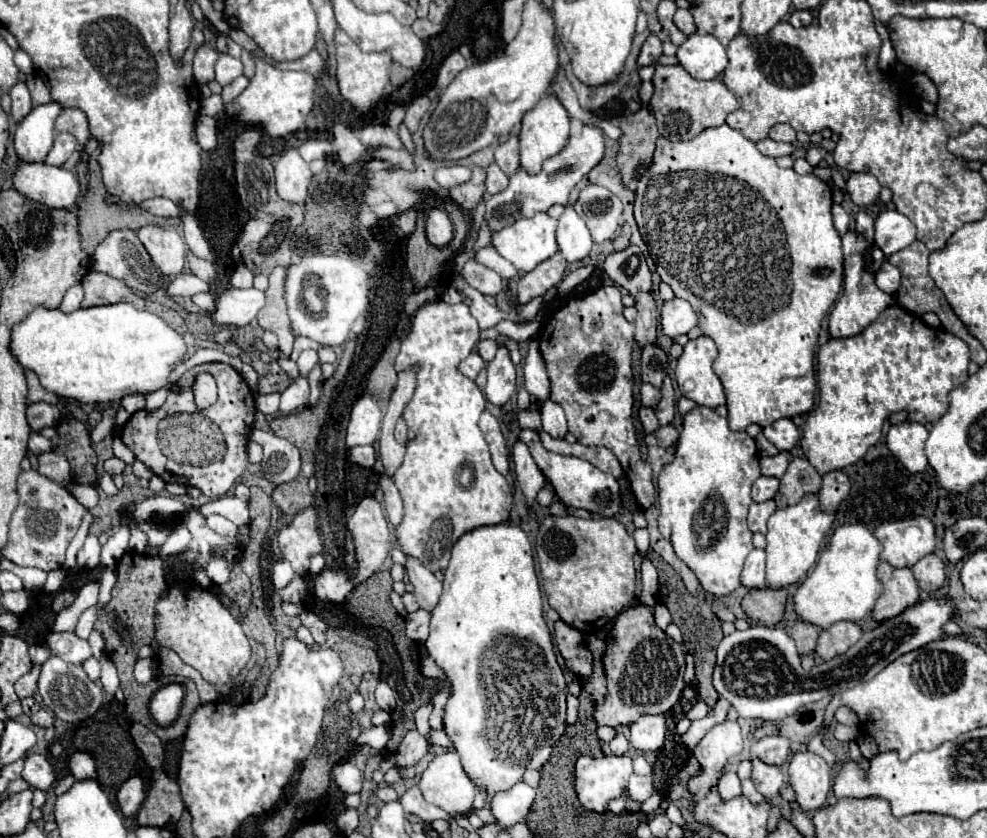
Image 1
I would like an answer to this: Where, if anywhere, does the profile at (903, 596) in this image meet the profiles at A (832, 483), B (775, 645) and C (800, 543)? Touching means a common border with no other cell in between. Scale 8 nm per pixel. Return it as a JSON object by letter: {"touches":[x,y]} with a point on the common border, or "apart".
{"A":"apart","B":{"touches":[901,611]},"C":"apart"}

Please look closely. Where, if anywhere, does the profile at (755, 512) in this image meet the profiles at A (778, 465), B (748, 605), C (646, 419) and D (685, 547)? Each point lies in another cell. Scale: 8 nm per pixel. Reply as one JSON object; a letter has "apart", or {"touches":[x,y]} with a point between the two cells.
{"A":"apart","B":"apart","C":"apart","D":{"touches":[747,520]}}

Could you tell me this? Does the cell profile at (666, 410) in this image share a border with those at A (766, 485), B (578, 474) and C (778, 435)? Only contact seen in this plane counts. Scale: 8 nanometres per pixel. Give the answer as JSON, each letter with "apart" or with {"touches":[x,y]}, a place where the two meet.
{"A":"apart","B":"apart","C":"apart"}

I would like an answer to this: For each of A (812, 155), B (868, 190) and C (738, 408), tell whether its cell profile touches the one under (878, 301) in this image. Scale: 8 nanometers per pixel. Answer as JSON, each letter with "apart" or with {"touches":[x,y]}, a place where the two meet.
{"A":"apart","B":"apart","C":{"touches":[843,279]}}

